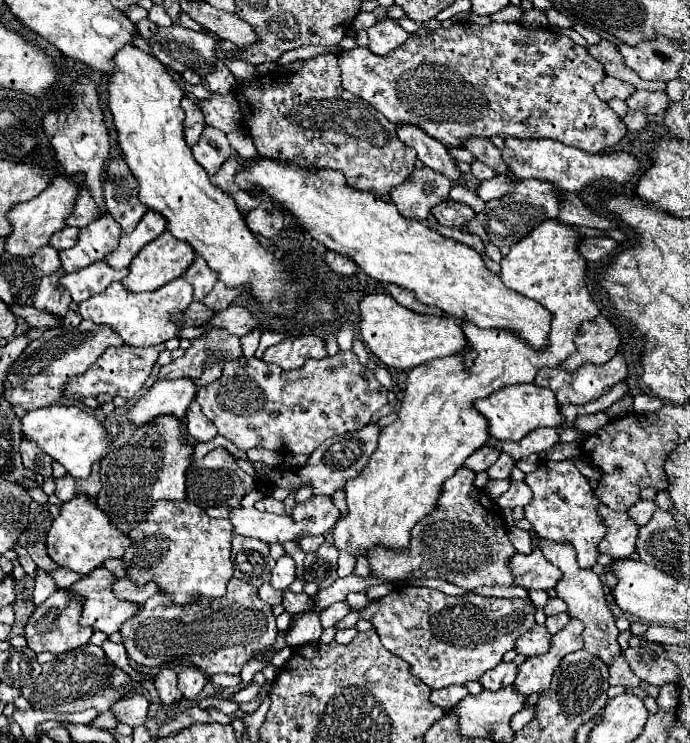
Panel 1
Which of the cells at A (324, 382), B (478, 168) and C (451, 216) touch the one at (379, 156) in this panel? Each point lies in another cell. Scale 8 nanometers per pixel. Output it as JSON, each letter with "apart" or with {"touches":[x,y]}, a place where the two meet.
{"A":"apart","B":"apart","C":"apart"}

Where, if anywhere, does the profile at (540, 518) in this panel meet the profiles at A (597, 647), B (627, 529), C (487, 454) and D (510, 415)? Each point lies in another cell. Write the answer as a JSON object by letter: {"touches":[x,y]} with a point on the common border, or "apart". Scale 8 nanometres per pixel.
{"A":{"touches":[568,543]},"B":{"touches":[604,525]},"C":"apart","D":"apart"}

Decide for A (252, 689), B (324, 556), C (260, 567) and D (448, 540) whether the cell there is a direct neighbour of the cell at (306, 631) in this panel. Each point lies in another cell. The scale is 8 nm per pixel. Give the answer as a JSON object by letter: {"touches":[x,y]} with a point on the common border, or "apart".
{"A":"apart","B":"apart","C":"apart","D":{"touches":[313,612]}}

